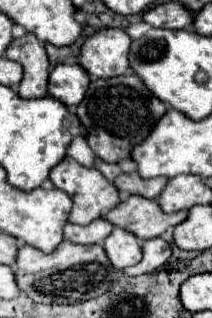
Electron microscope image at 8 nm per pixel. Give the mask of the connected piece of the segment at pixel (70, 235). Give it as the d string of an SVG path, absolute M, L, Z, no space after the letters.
M95 219L89 225L65 225L65 239L81 245L91 245L91 243L103 243L103 239L111 233L113 225L107 223L107 219Z

